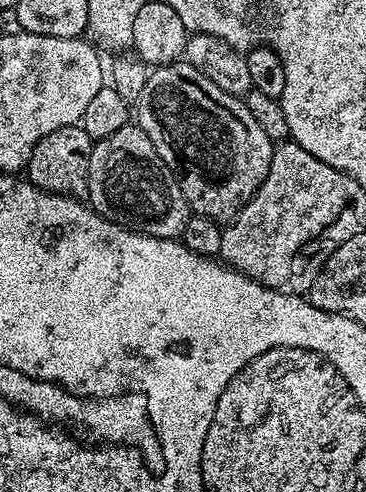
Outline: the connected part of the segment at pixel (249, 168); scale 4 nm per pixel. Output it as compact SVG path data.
M183 60L172 62L166 66L157 66L147 75L140 102L134 106L134 118L138 125L144 129L146 136L150 136L150 144L154 144L154 148L158 148L158 156L162 156L162 160L178 180L178 184L182 188L182 196L186 196L189 211L193 215L213 220L221 220L220 218L231 220L235 218L240 209L252 199L256 189L262 184L262 180L266 180L266 172L270 172L270 160L272 159L274 143L271 138L266 136L266 132L262 132L262 124L258 124L258 120L254 120L254 116L250 116L250 108L246 108L243 97L230 92L222 92L222 88L218 88L218 84L214 84L202 72L198 72L196 66L192 66Z

